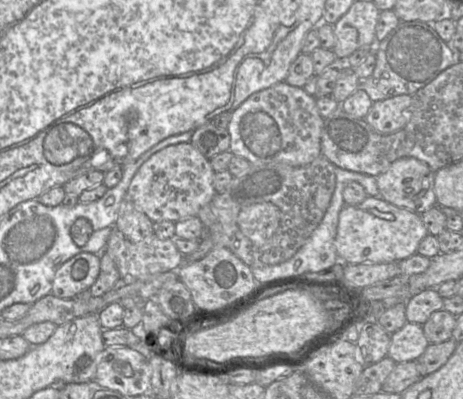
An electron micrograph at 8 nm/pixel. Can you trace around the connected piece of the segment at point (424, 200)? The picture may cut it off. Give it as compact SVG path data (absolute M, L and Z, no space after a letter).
M404 157L378 175L376 183L385 201L422 214L436 206L434 174L424 162L414 157Z

